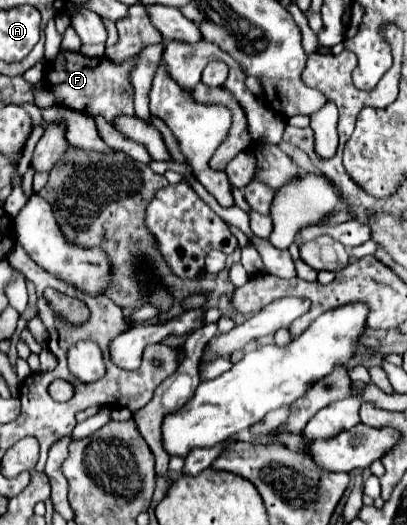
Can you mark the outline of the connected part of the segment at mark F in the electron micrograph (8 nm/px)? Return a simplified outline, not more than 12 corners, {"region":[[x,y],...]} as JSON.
{"region":[[60,51],[44,83],[60,107],[114,127],[134,117],[134,57]]}

